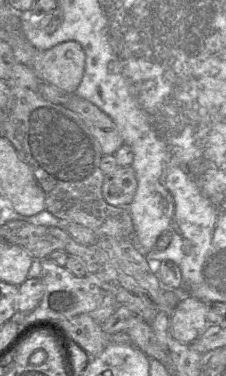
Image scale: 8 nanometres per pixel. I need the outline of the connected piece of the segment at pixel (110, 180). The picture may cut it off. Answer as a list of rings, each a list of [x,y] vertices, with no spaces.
[[[132,166],[119,167],[106,174],[102,195],[105,201],[115,207],[129,207],[138,187],[135,170]]]

